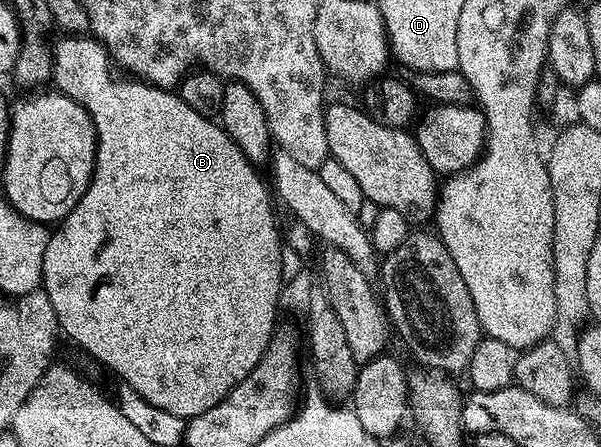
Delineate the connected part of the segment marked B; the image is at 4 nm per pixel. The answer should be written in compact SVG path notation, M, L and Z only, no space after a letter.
M73 33L68 37L61 37L65 39L61 39L58 43L55 43L53 47L53 78L51 83L61 94L70 95L84 111L89 112L97 130L97 159L93 162L93 176L83 193L83 197L79 197L75 209L71 209L71 213L67 213L67 217L56 224L55 230L50 234L47 241L47 253L43 253L43 277L41 278L43 290L47 293L47 297L51 297L51 305L55 309L58 328L64 334L66 331L91 358L98 359L105 367L110 367L121 378L120 382L126 387L135 389L135 393L139 393L139 397L147 397L147 401L151 401L151 405L155 405L159 409L167 409L167 413L175 413L175 417L183 417L188 421L199 417L199 413L207 413L207 409L215 409L215 405L219 405L219 401L223 401L227 397L227 393L231 393L231 389L235 389L235 385L239 385L239 381L243 381L243 377L247 377L247 373L251 373L251 369L255 369L255 365L259 365L263 353L269 347L269 342L273 340L273 336L278 330L277 311L279 312L283 286L283 274L281 275L283 235L279 229L277 232L277 219L273 216L272 205L269 204L269 193L271 195L271 191L269 187L268 189L265 188L265 183L261 180L260 173L257 172L260 170L241 152L239 145L235 145L235 141L231 141L229 134L221 128L220 122L195 113L195 109L191 109L191 105L187 105L187 101L183 101L176 90L152 87L150 83L146 83L136 77L121 77L125 79L116 79L113 76L115 64L109 58L109 50L98 39L92 37L86 37L84 39L85 37L84 34Z

